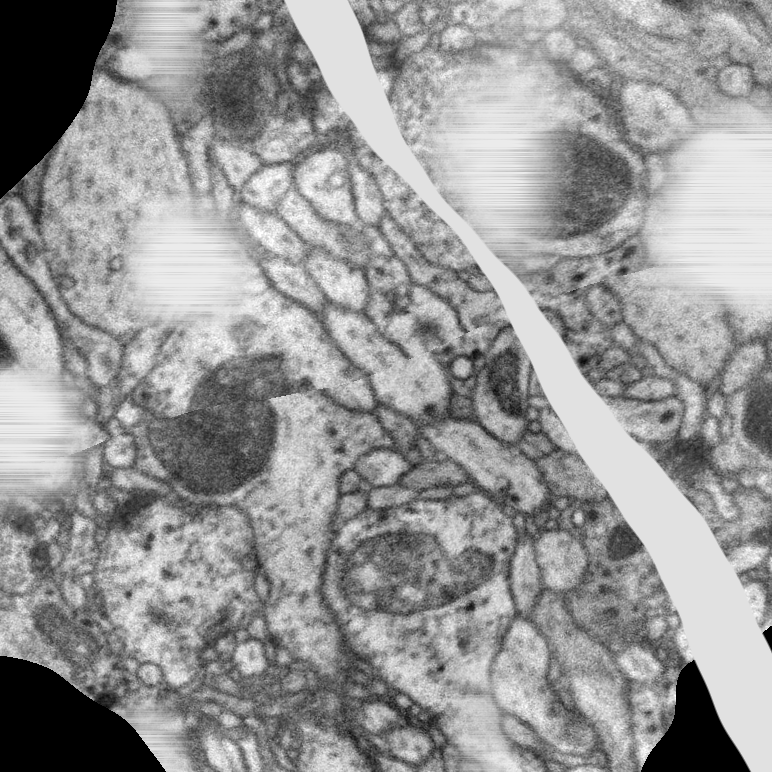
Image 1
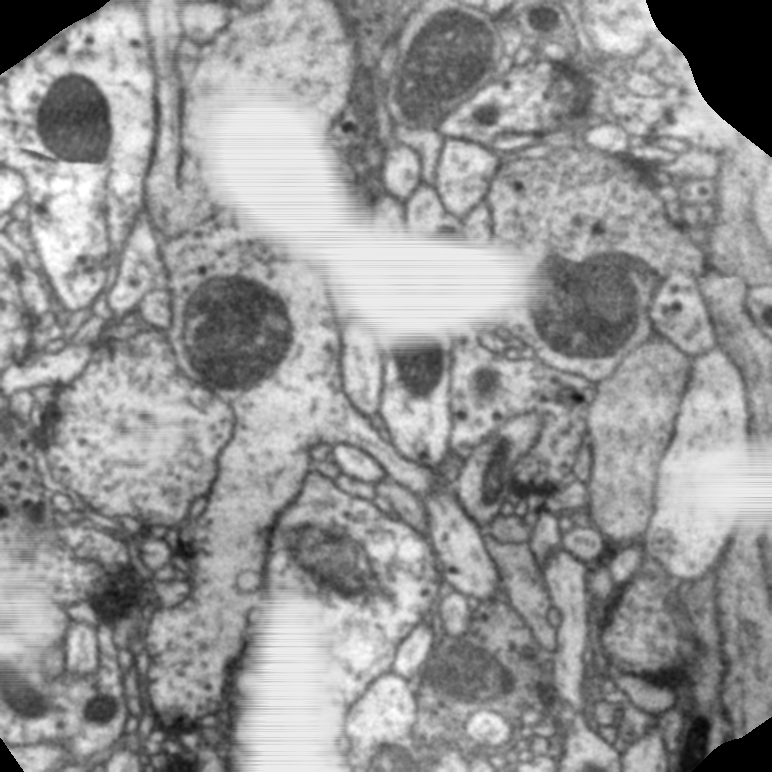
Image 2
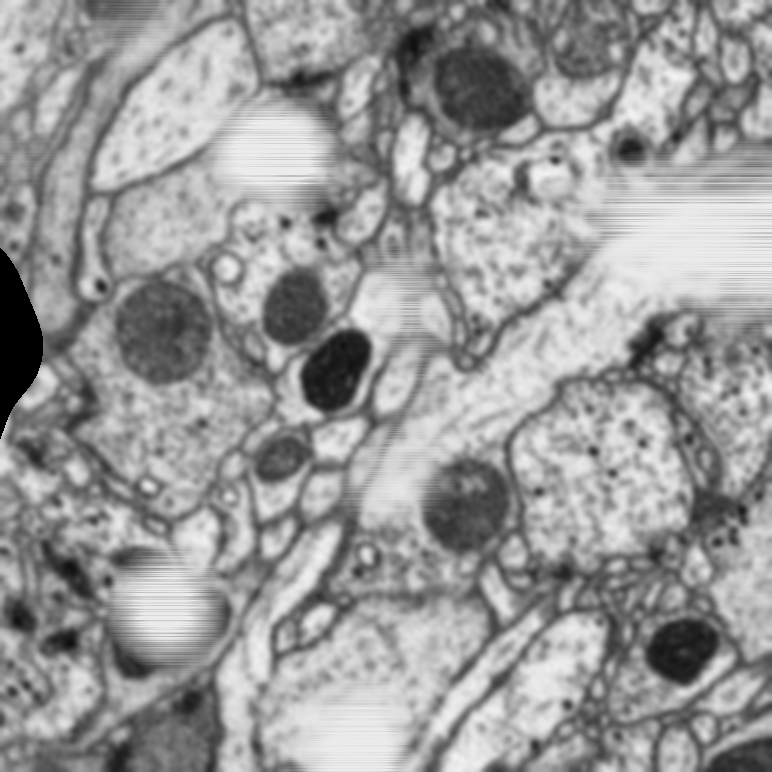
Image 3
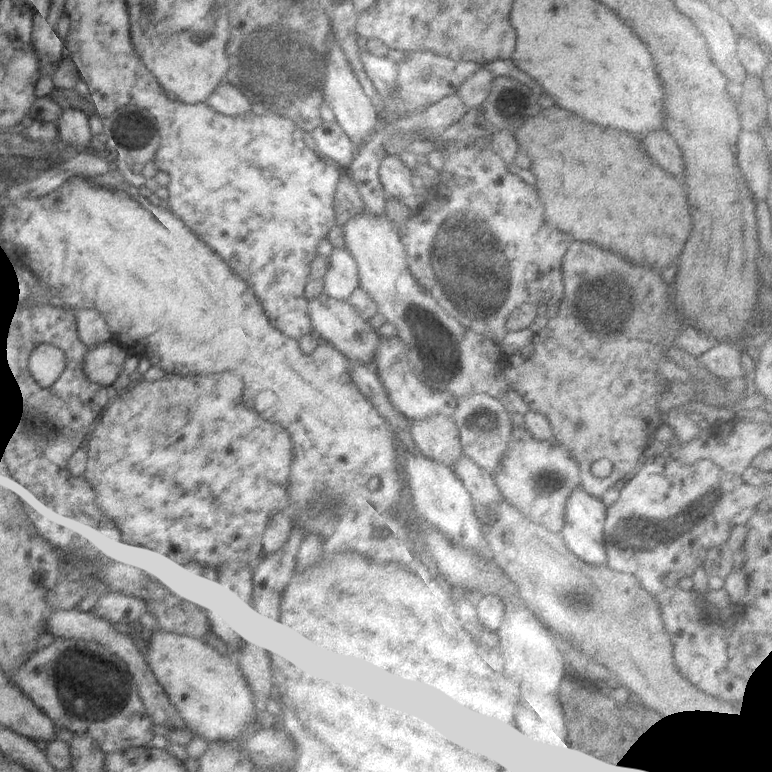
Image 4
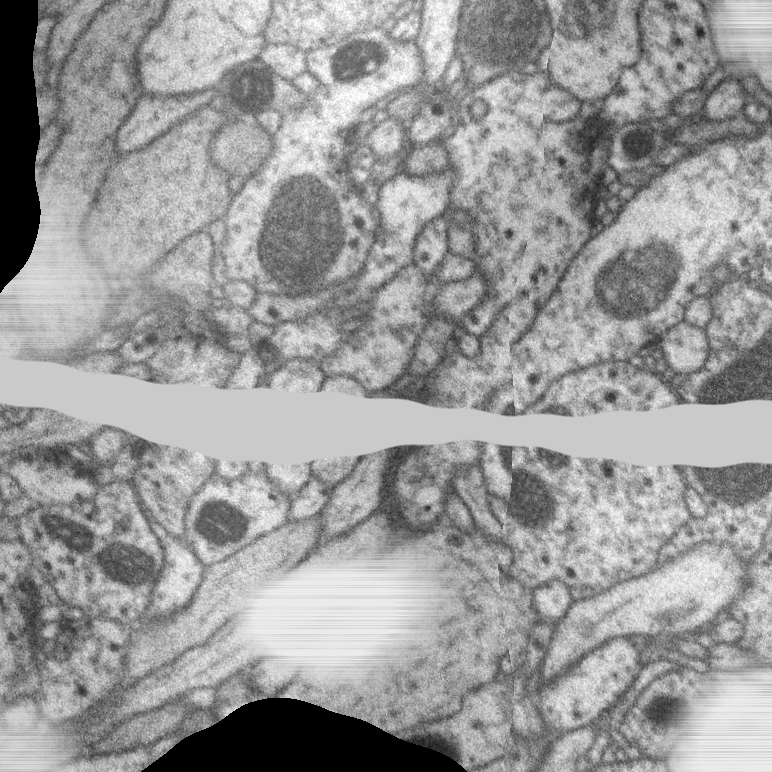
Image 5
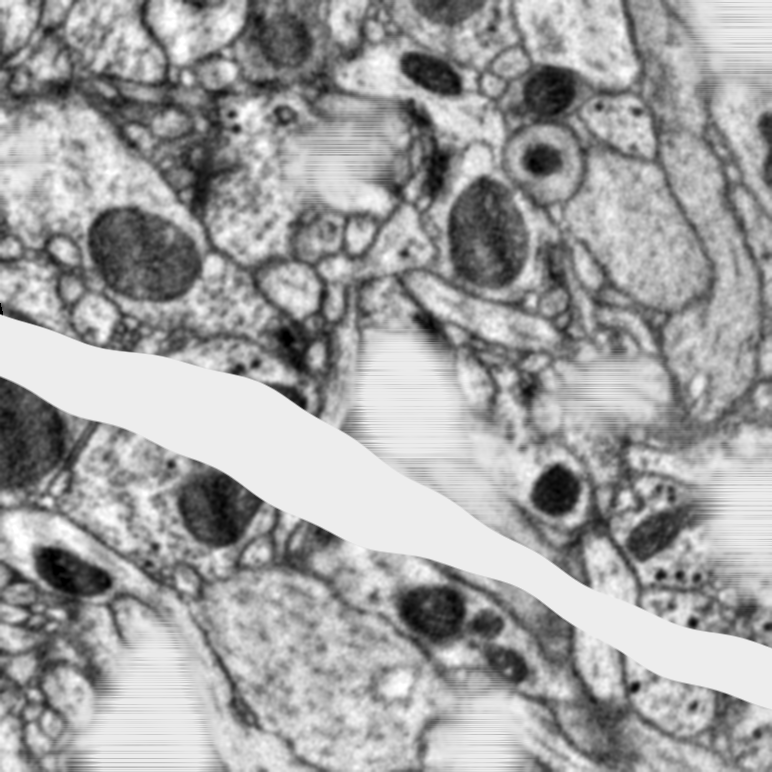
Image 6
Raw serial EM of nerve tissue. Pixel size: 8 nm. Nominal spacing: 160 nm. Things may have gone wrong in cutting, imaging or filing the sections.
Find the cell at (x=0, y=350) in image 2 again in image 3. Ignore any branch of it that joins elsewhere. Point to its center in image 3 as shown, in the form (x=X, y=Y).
(x=676, y=657)

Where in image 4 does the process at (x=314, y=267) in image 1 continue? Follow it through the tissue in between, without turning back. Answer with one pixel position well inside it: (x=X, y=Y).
(x=411, y=396)

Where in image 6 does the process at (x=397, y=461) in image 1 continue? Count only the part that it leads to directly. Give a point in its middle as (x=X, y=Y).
(x=360, y=233)

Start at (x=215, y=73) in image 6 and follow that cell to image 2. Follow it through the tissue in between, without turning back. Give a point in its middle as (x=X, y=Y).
(x=416, y=647)

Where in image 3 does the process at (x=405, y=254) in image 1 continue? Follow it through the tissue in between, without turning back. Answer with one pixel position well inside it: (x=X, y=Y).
(x=296, y=279)

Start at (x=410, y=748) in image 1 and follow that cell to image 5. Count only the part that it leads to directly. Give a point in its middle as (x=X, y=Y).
(x=727, y=101)

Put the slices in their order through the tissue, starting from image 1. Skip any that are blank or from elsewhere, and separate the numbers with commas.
1, 2, 3, 4, 5, 6

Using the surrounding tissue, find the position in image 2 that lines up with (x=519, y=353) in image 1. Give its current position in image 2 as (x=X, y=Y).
(x=532, y=433)

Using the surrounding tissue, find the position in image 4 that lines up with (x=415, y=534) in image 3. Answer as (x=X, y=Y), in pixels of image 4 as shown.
(x=371, y=530)

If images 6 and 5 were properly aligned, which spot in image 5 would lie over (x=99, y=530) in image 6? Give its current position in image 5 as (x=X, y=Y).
(x=652, y=546)

